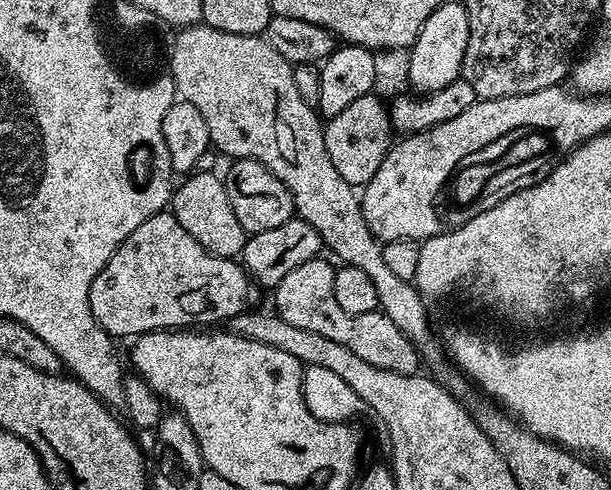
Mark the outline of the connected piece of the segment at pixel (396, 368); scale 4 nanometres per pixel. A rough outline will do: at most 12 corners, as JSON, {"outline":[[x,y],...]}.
{"outline":[[319,255],[273,286],[273,312],[372,367],[417,374],[420,354],[378,309],[336,303]]}

